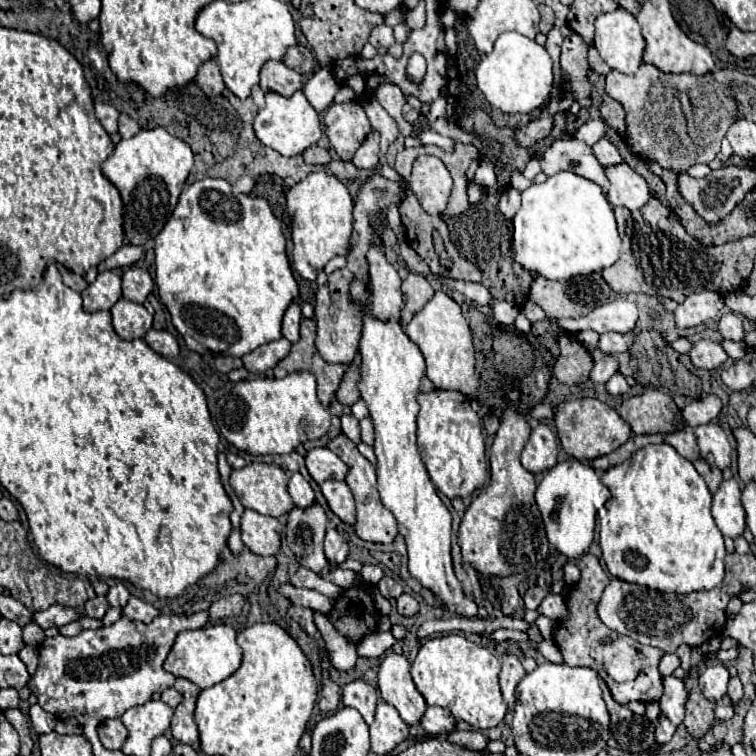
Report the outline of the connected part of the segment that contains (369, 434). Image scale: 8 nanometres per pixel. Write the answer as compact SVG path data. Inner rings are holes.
M366 417L360 421L360 427L362 427L362 443L366 445L374 445L374 425L372 425L372 419Z

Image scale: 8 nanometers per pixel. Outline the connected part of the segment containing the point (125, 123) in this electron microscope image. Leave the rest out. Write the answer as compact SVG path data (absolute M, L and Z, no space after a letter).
M120 113L120 119L118 119L118 133L122 137L132 137L136 135L136 131L140 131L140 125L136 119L132 119L128 113Z

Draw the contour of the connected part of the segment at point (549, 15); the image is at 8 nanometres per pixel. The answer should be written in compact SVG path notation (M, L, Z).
M540 5L538 9L540 9L540 15L542 15L542 21L540 21L540 33L548 35L550 29L554 27L554 21L556 21L554 11L552 11L548 5Z

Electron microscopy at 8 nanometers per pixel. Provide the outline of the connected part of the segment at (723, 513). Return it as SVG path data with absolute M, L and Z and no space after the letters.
M734 479L722 481L712 495L712 517L718 529L728 537L738 537L744 531L744 509L740 503L740 485Z

